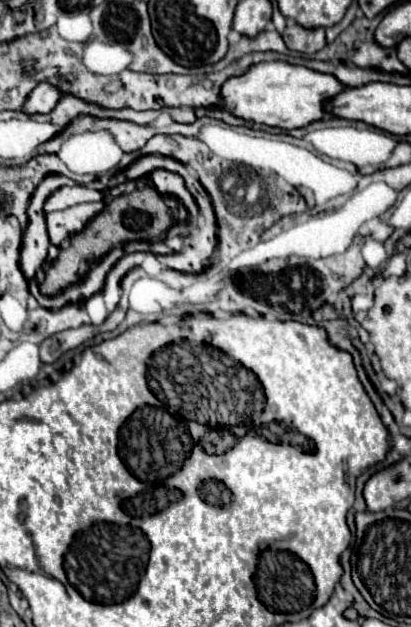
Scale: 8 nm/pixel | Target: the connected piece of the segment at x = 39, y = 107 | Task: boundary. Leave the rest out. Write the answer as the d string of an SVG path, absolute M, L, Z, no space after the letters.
M44 81L30 93L22 111L24 113L50 113L58 105L62 95L64 93L56 85L50 85L48 81Z

